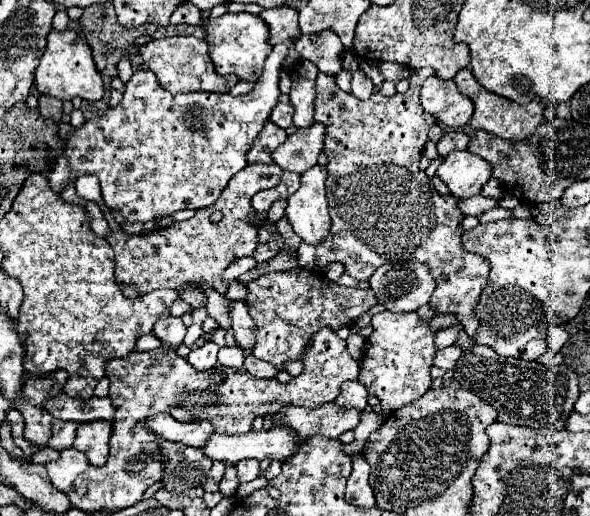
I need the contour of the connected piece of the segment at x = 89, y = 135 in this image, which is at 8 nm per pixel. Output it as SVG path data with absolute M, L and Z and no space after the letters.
M289 42L277 44L273 48L269 58L265 60L265 70L257 80L257 86L243 96L231 96L229 92L191 92L171 96L161 88L157 76L151 70L135 72L127 82L123 100L117 108L109 108L101 118L91 118L83 124L83 128L77 128L71 134L59 164L69 168L73 178L77 178L77 174L97 176L103 202L109 208L119 208L127 222L159 220L185 208L199 210L211 206L219 198L219 192L227 186L227 182L247 166L247 152L277 104L277 98L281 94L279 70L281 62L287 56L287 48Z

